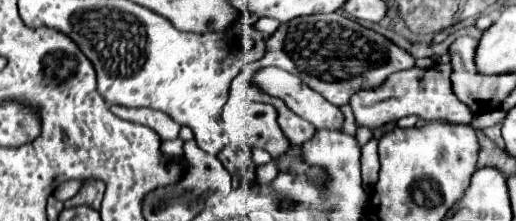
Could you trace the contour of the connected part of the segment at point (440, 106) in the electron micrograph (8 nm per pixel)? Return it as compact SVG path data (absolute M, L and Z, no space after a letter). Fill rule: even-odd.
M434 63L428 69L412 67L408 71L392 73L386 83L374 91L358 91L350 99L350 107L354 111L354 119L358 127L378 129L388 123L396 123L402 117L418 115L424 121L446 121L446 123L470 123L472 113L470 109L456 99L450 83L452 65L450 63ZM424 83L424 85L422 85Z

